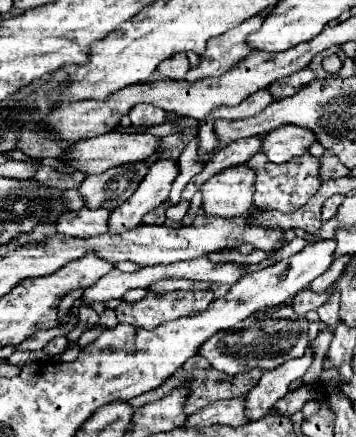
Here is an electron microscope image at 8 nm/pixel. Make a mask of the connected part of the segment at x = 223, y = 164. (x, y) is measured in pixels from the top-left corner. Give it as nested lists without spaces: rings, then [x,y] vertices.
[[[251,136],[247,140],[235,140],[233,144],[227,144],[221,148],[211,160],[205,164],[205,168],[191,180],[197,188],[201,188],[203,182],[207,182],[211,176],[223,172],[225,168],[233,168],[237,164],[245,164],[253,154],[257,154],[263,146],[263,136]]]

